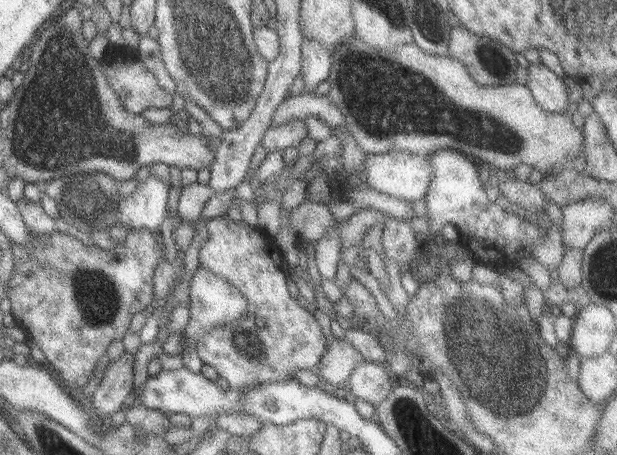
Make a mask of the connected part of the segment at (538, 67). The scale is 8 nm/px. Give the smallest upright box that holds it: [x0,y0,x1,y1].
[524,63,571,113]

